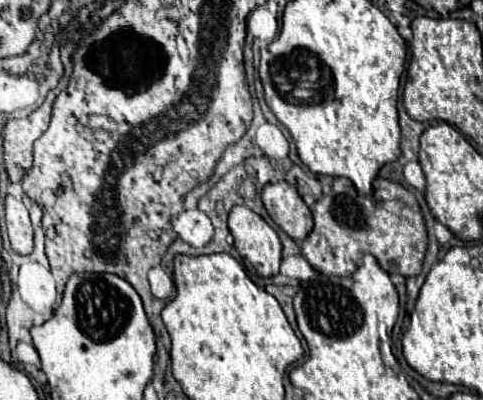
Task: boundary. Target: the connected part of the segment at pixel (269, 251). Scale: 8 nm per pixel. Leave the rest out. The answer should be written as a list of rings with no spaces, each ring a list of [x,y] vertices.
[[[246,205],[232,207],[230,217],[228,217],[228,229],[234,237],[234,247],[246,265],[252,265],[256,269],[256,273],[264,279],[278,273],[280,259],[282,259],[282,243],[280,243],[276,231],[260,215],[256,215]]]

